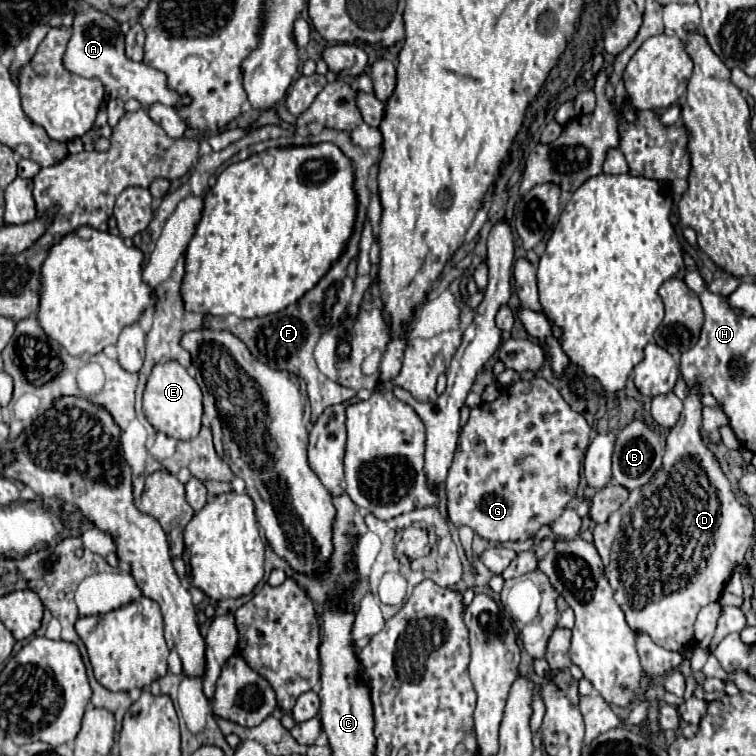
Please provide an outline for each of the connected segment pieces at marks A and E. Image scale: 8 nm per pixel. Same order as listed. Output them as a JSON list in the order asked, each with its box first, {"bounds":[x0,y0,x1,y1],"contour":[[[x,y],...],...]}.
[{"bounds":[64,8,192,108],"contour":[[[94,8],[78,10],[76,18],[72,22],[72,28],[74,28],[74,32],[72,32],[72,38],[68,42],[64,66],[70,72],[80,74],[84,78],[98,76],[104,84],[108,98],[120,98],[124,102],[128,98],[134,98],[144,108],[150,108],[156,102],[164,102],[166,106],[174,106],[174,108],[188,106],[192,102],[192,98],[188,94],[182,96],[180,92],[170,90],[166,86],[166,74],[164,72],[150,68],[144,62],[132,62],[130,58],[126,58],[126,54],[124,54],[124,34],[120,32],[120,24],[112,16],[108,16],[100,10],[94,10]]]},{"bounds":[144,362,204,440],"contour":[[[178,362],[156,364],[144,390],[144,414],[158,432],[176,440],[192,440],[200,432],[200,420],[204,414],[202,390]]]}]

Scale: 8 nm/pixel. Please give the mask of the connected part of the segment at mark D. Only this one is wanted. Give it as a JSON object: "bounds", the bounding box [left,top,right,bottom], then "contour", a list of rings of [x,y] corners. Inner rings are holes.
{"bounds":[594,384,754,650],"contour":[[[696,384],[688,390],[680,420],[668,434],[662,468],[650,478],[646,486],[632,490],[630,498],[620,506],[618,512],[608,518],[608,522],[594,528],[594,546],[604,562],[604,574],[614,590],[614,600],[626,614],[628,626],[636,632],[644,630],[658,646],[664,646],[666,650],[680,650],[680,646],[692,644],[692,626],[696,622],[696,614],[702,606],[718,600],[730,568],[736,562],[744,560],[744,554],[750,550],[754,536],[754,518],[750,514],[750,508],[734,498],[730,482],[720,470],[718,460],[702,442],[700,398],[700,384]],[[690,566],[694,566],[696,570],[692,580],[684,584],[686,590],[674,592],[678,568],[684,570]]]}

